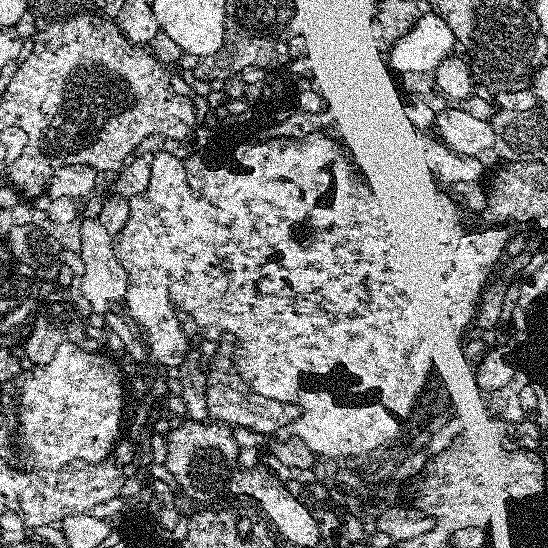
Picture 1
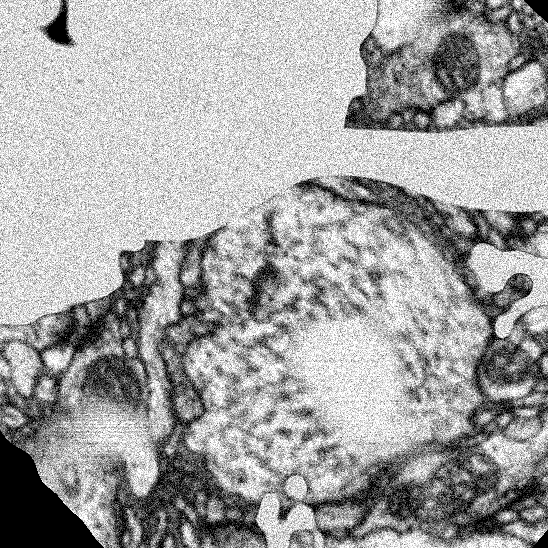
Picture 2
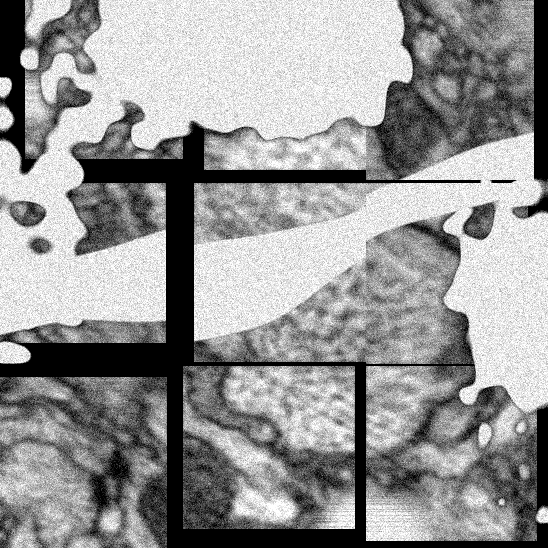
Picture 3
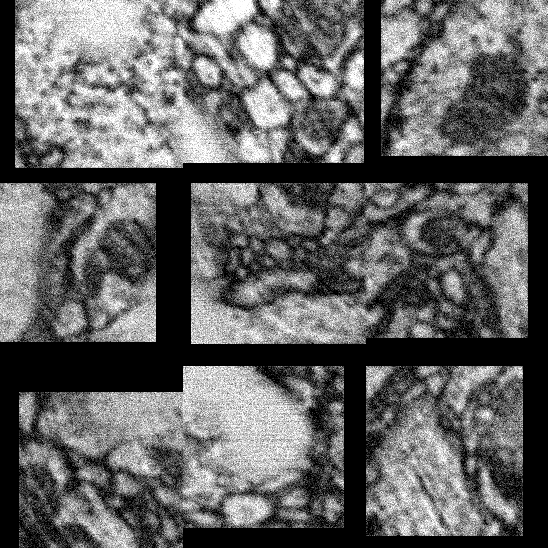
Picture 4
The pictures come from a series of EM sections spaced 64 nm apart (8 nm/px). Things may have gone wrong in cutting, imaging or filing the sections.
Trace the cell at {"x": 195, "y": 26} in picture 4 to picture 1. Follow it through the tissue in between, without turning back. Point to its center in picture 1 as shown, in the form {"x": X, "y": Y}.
{"x": 433, "y": 39}

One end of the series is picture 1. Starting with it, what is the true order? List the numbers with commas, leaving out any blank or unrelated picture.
1, 4, 2, 3

